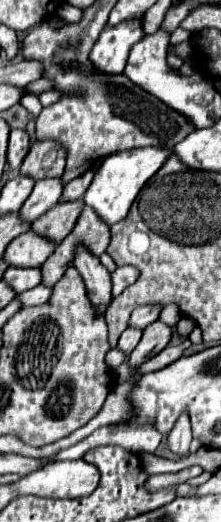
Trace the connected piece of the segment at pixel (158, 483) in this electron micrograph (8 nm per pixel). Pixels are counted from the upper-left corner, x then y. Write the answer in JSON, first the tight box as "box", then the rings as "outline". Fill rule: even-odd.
{"box":[145,465,203,491],"outline":[[[196,465],[177,473],[149,475],[147,481],[145,481],[145,489],[149,489],[149,491],[159,491],[159,489],[165,489],[165,487],[178,485],[192,477],[198,476],[201,471],[203,471],[203,469]]]}

